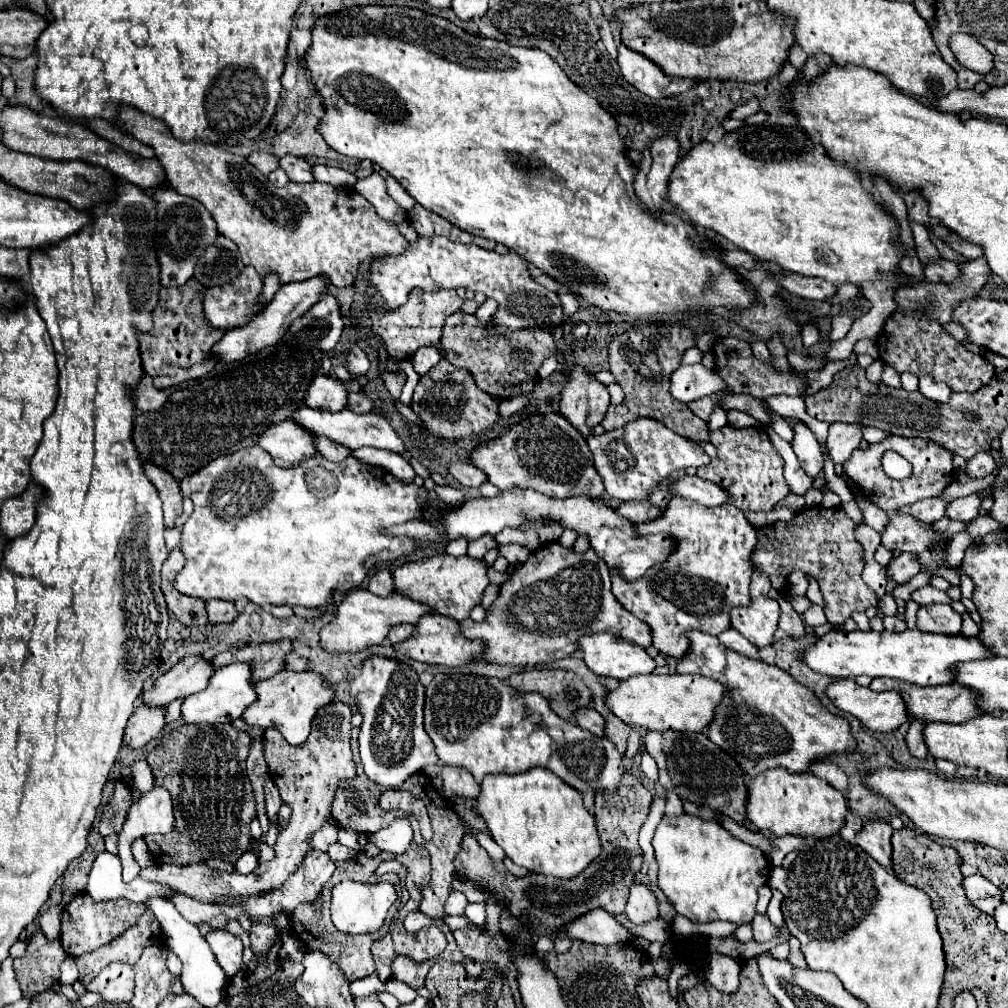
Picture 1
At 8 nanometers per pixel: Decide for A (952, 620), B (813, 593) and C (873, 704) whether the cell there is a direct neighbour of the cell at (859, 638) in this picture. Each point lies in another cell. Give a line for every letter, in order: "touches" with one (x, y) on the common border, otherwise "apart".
A: touches (937, 633)
B: apart
C: touches (845, 678)

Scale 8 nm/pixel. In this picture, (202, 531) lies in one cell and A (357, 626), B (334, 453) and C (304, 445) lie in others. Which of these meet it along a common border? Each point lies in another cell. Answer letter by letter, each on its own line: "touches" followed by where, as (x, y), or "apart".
A: touches (348, 592)
B: touches (329, 459)
C: touches (282, 466)

